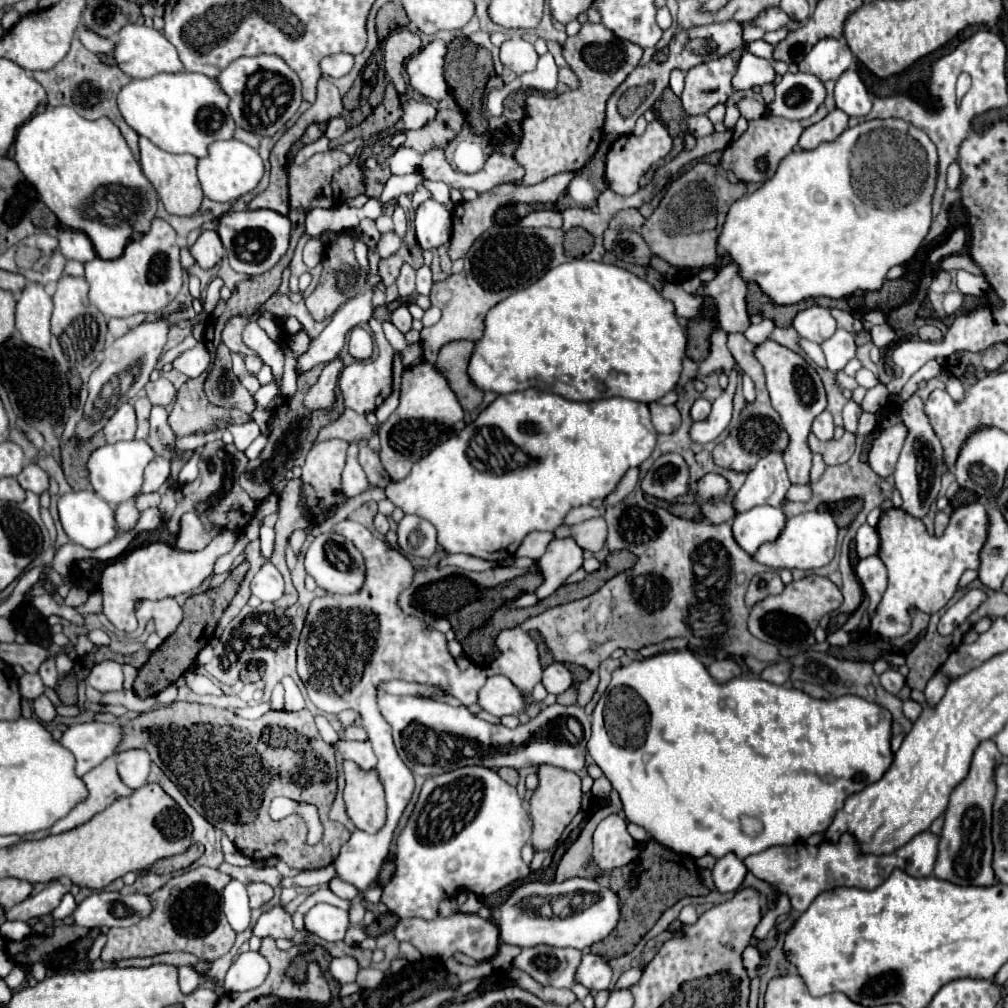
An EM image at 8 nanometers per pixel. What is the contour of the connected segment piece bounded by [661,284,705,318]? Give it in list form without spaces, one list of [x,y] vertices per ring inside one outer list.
[[[665,284],[661,294],[675,304],[677,316],[685,316],[685,318],[695,318],[705,302],[701,294],[687,294],[679,284]]]

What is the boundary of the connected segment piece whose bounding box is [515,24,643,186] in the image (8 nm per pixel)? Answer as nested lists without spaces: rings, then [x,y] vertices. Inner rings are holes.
[[[583,24],[577,36],[567,38],[563,56],[579,76],[581,84],[575,92],[565,92],[555,98],[527,98],[523,138],[515,152],[515,160],[525,168],[525,178],[521,180],[523,186],[537,184],[559,172],[577,172],[593,158],[603,136],[605,104],[627,74],[637,68],[643,48],[629,40],[621,40],[603,24]]]

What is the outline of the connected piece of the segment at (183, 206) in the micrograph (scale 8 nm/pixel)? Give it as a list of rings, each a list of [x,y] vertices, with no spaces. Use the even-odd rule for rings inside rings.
[[[139,138],[139,150],[141,150],[141,158],[139,158],[141,170],[149,178],[149,182],[155,186],[165,210],[177,216],[193,216],[195,212],[199,212],[203,202],[203,190],[197,180],[197,158],[189,154],[169,154],[157,148],[147,138]]]

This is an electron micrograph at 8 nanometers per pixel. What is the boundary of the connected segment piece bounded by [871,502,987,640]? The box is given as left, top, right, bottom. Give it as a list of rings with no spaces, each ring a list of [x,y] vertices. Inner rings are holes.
[[[979,502],[959,506],[943,532],[943,536],[929,536],[921,520],[913,520],[901,508],[883,510],[877,524],[883,542],[883,564],[889,572],[889,586],[871,620],[871,630],[881,638],[891,640],[909,630],[909,606],[917,606],[927,614],[939,612],[959,588],[959,578],[967,568],[979,566],[979,550],[985,544],[985,506]]]

